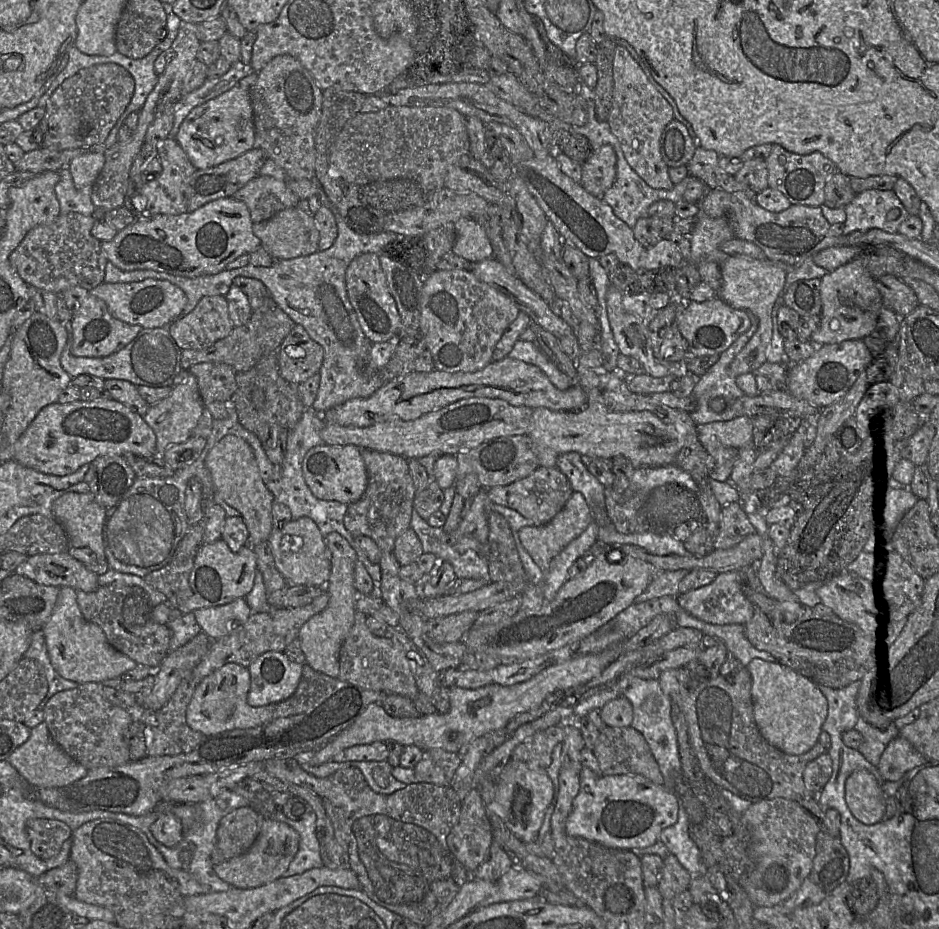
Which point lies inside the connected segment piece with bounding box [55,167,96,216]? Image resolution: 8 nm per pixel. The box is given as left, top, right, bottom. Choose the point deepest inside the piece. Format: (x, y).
(71, 199)

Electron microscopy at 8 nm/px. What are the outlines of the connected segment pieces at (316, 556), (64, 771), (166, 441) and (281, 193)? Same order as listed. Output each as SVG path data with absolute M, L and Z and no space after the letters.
M303 516L282 527L273 527L268 543L275 565L288 584L325 587L332 564L326 555L325 537L311 518Z
M43 721L32 728L28 740L9 757L8 762L20 776L35 788L67 786L85 777L88 770L64 752L52 739L47 724Z
M190 373L181 383L172 386L166 398L150 405L143 419L156 436L156 452L162 456L171 445L185 442L192 435L204 409L196 377Z
M258 175L236 191L232 197L246 204L253 223L266 221L300 201L285 181Z

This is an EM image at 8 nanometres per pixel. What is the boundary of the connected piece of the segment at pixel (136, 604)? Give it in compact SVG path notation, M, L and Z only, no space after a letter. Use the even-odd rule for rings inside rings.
M111 583L101 585L93 592L76 590L76 594L84 618L103 630L112 647L152 671L159 667L169 652L172 633L166 624L160 624L154 619L154 605L143 588Z

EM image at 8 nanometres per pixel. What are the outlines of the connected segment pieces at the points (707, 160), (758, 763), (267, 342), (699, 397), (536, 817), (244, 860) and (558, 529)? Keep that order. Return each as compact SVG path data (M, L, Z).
M697 145L692 159L687 164L689 175L700 179L708 189L719 188L727 192L742 192L756 202L757 193L726 173L719 166L718 159L717 152Z
M746 666L734 676L718 675L700 683L694 689L688 689L677 678L678 669L668 669L661 673L658 682L662 691L681 709L688 727L693 752L705 777L717 787L725 788L749 802L777 797L796 800L801 797L814 797L803 781L803 768L823 753L826 748L817 742L809 751L800 754L786 754L769 744L759 732L753 714L751 695L752 678Z
M259 307L258 309L252 310L251 317L247 323L234 327L228 336L216 341L211 346L200 350L182 350L180 360L181 368L189 369L198 363L214 362L228 364L236 372L246 371L255 366L263 355L271 351L277 351L283 339L294 325L295 323L291 318L279 307Z
M746 311L751 320L750 328L741 334L734 343L720 354L718 361L703 375L697 377L692 391L695 409L690 413L696 425L715 421L726 421L736 418L736 412L726 409L716 413L709 407L709 401L722 397L726 401L735 401L746 395L736 384L735 377L730 375L730 365L737 354L743 349L758 328L758 319L750 311Z
M509 760L496 780L496 791L491 810L523 843L538 841L545 813L554 799L554 785L546 769L530 767L521 761Z
M264 818L260 833L251 848L240 856L214 866L214 871L231 888L260 887L284 875L298 851L299 840L299 834L286 823Z
M573 491L565 506L555 517L542 526L525 526L519 530L519 538L539 566L543 574L549 570L551 560L573 539L579 536L593 520L592 512L582 493Z

